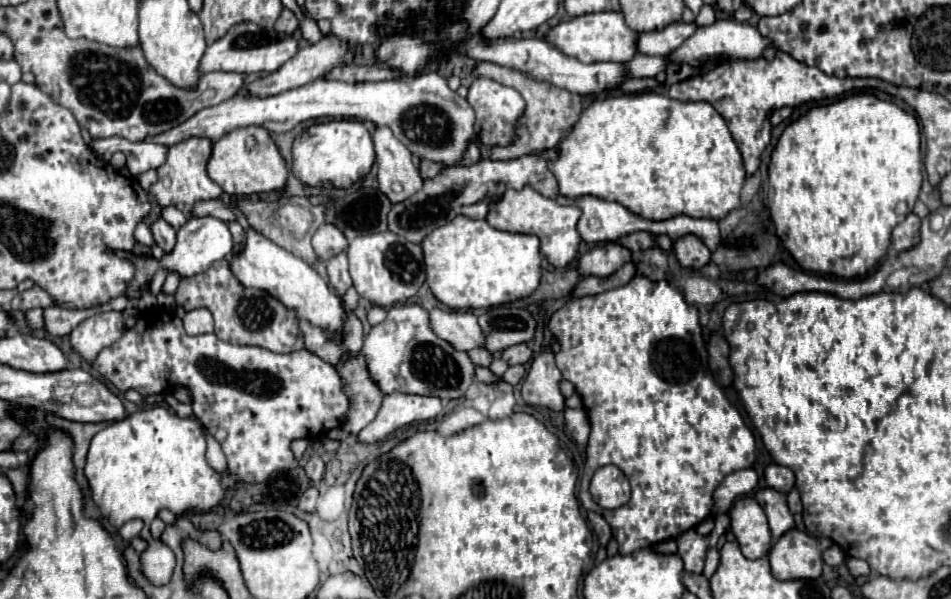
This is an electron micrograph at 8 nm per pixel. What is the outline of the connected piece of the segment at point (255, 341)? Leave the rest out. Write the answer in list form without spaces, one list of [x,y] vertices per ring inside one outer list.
[[[227,258],[213,262],[205,272],[183,278],[175,292],[175,300],[185,310],[201,306],[209,308],[215,318],[215,334],[229,344],[259,346],[271,352],[295,352],[303,348],[303,336],[297,328],[295,312],[285,308],[277,298],[263,290],[245,288],[235,278]]]

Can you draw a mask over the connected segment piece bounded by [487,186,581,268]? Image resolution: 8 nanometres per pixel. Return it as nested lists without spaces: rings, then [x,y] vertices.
[[[529,186],[521,190],[507,190],[499,200],[491,204],[491,210],[487,214],[487,222],[497,230],[535,234],[541,240],[541,254],[555,268],[569,266],[579,254],[581,244],[581,236],[577,232],[579,218],[581,210],[577,206],[563,206],[553,198],[545,198],[543,194]]]

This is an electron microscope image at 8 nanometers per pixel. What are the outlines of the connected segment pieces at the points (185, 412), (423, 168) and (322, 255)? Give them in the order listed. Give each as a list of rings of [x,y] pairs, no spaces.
[[[171,394],[167,396],[167,404],[169,404],[181,418],[189,418],[189,416],[193,416],[193,408],[191,408],[191,404],[181,404],[181,402],[177,402]]]
[[[421,158],[419,174],[421,174],[421,178],[423,178],[423,180],[429,180],[429,178],[435,178],[443,168],[445,168],[445,164],[441,164],[441,162],[431,162],[431,160]]]
[[[323,224],[313,234],[313,250],[319,260],[329,260],[329,256],[335,256],[337,252],[347,248],[347,240],[339,228],[333,228],[333,224]]]

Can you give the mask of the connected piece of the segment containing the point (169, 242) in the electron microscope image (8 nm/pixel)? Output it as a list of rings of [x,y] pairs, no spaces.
[[[157,220],[151,226],[151,232],[153,232],[153,238],[155,238],[157,246],[161,246],[165,250],[165,254],[173,252],[175,244],[177,244],[177,232],[165,220]]]

